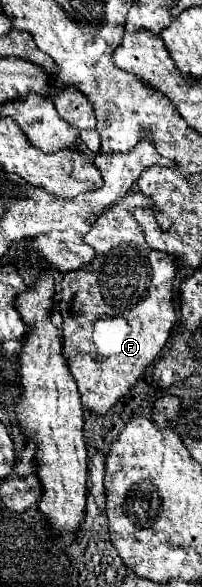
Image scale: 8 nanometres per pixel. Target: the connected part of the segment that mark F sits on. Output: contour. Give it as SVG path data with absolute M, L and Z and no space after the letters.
M129 194L119 204L99 216L91 232L85 234L85 242L95 248L97 256L91 264L65 274L59 312L63 316L63 354L68 360L69 372L79 386L83 408L95 416L103 416L119 398L127 396L137 380L145 374L145 368L163 350L173 324L177 322L173 306L173 288L177 278L177 256L153 250L143 236L137 220L131 216L131 208L147 208L151 200L143 194Z

